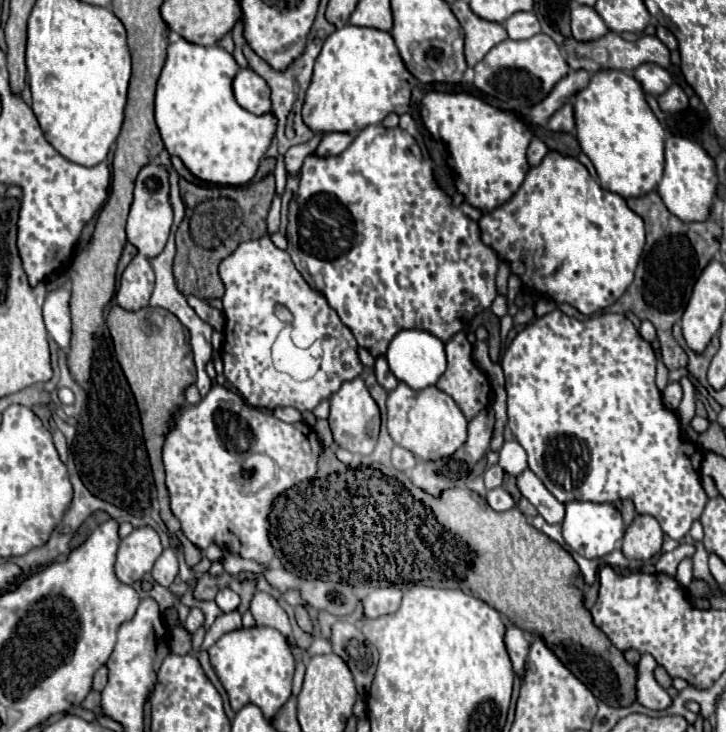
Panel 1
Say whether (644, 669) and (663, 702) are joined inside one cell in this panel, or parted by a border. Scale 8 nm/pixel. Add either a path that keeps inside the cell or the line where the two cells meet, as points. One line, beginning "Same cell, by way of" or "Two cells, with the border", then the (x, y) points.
Same cell, by way of (660, 695)

